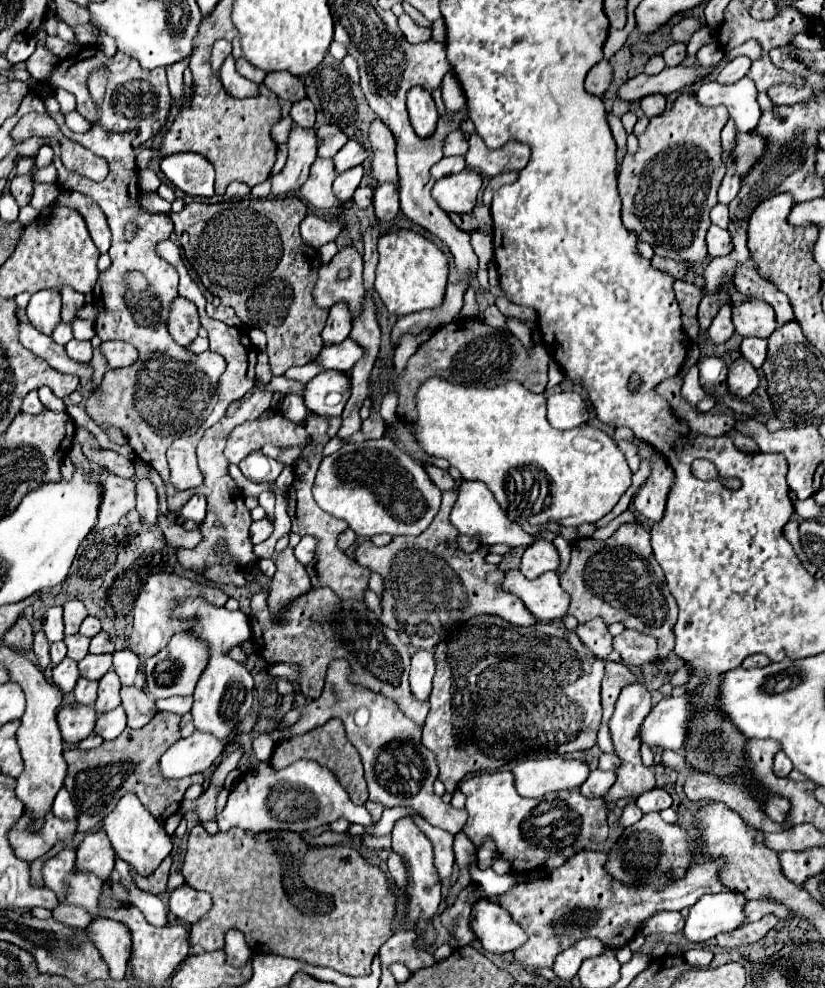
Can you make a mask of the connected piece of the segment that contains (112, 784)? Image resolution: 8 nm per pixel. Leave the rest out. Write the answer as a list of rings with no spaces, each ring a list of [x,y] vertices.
[[[157,712],[153,720],[139,728],[131,730],[125,728],[123,734],[111,742],[103,742],[99,748],[93,750],[79,750],[69,748],[63,752],[63,758],[67,762],[67,776],[65,776],[65,788],[71,792],[71,798],[75,802],[77,810],[77,830],[89,832],[101,826],[105,816],[113,812],[117,802],[127,794],[133,792],[139,796],[143,806],[161,822],[175,814],[181,806],[185,790],[192,784],[203,784],[203,774],[189,776],[183,780],[167,780],[159,772],[159,758],[161,754],[181,738],[179,732],[179,714],[171,712]]]

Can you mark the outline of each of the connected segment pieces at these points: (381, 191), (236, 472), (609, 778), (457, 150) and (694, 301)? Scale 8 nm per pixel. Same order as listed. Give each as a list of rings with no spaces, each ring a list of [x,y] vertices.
[[[379,184],[375,188],[373,206],[375,206],[377,220],[381,220],[381,222],[393,220],[397,216],[397,212],[399,212],[399,190],[397,190],[397,184]]]
[[[236,464],[229,465],[229,475],[237,484],[239,492],[243,497],[257,497],[262,491],[271,490],[268,483],[254,483],[247,479]]]
[[[593,770],[589,778],[581,786],[581,794],[587,798],[601,798],[607,794],[607,790],[615,782],[615,772],[603,772],[603,770]]]
[[[451,130],[443,142],[443,154],[445,156],[465,156],[467,148],[469,146],[467,146],[467,140],[463,138],[461,130]]]
[[[685,280],[675,282],[675,296],[677,296],[679,308],[683,312],[683,316],[681,316],[683,328],[691,340],[695,340],[695,316],[697,316],[697,306],[699,306],[699,300],[703,294],[707,294],[705,288],[699,288],[691,282],[685,282]]]

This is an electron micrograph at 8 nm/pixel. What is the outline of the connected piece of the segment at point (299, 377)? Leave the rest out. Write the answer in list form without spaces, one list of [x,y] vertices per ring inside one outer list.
[[[310,362],[305,366],[293,367],[284,374],[285,378],[307,384],[313,377],[320,372],[320,366],[317,362]]]

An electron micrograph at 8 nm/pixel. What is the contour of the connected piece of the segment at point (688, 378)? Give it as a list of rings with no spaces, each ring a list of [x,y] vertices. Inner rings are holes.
[[[691,366],[691,368],[687,370],[687,374],[685,374],[685,384],[683,384],[683,390],[681,390],[681,396],[683,396],[689,404],[693,404],[693,406],[697,406],[697,402],[703,400],[703,398],[707,396],[705,390],[701,388],[699,380],[697,380],[697,366]]]

